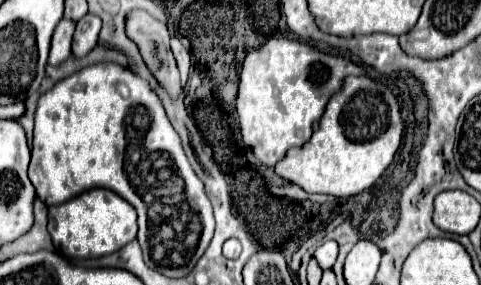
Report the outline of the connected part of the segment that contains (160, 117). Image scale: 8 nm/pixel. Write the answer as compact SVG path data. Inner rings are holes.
M100 62L100 64L92 64L92 66L86 66L86 68L82 68L82 70L78 70L78 72L74 72L72 76L68 76L68 78L62 78L60 82L56 82L48 92L44 92L42 96L40 96L40 100L38 100L38 108L36 108L36 116L34 116L34 140L32 140L32 162L30 162L30 168L28 168L28 176L30 176L30 180L32 180L32 184L34 184L34 188L36 188L36 194L38 194L38 198L44 202L44 204L62 204L62 202L66 202L66 200L70 200L70 198L74 198L74 196L78 196L80 192L84 192L84 190L90 190L90 188L110 188L110 190L114 190L118 196L122 196L126 202L130 202L134 208L136 208L136 212L138 212L138 242L140 242L140 246L142 246L142 252L144 254L150 254L150 244L148 244L149 238L149 218L146 210L146 204L144 204L144 200L134 192L134 188L132 188L132 184L128 182L130 178L136 178L136 170L134 168L150 168L150 164L152 164L152 156L156 158L156 154L160 154L160 150L166 150L168 154L170 154L170 164L172 166L176 166L176 170L178 170L178 174L180 174L180 178L184 178L184 182L186 182L186 200L188 200L188 204L190 204L190 208L200 216L200 222L202 222L202 236L200 236L200 242L198 242L198 250L196 250L196 260L204 254L204 250L208 248L208 244L210 244L210 240L212 240L212 236L214 236L214 226L216 226L216 222L214 222L214 210L212 210L212 204L210 204L210 200L208 200L208 196L206 196L206 190L204 190L204 184L202 184L202 180L196 176L196 172L192 170L192 166L190 166L190 162L188 162L188 158L186 158L186 154L184 154L184 148L182 148L182 140L180 140L180 136L176 134L176 130L172 128L172 124L170 124L170 120L168 120L168 116L166 116L166 110L164 110L164 106L162 106L162 102L160 102L160 98L158 98L158 94L150 88L150 84L146 82L146 80L142 80L140 76L136 76L132 70L128 70L128 68L124 68L124 66L120 66L120 64L116 64L116 62ZM138 106L142 106L142 108L146 108L148 110L148 114L150 114L150 128L148 128L148 132L146 132L146 136L144 136L144 132L130 132L130 136L128 136L128 140L126 140L126 118L138 108Z

